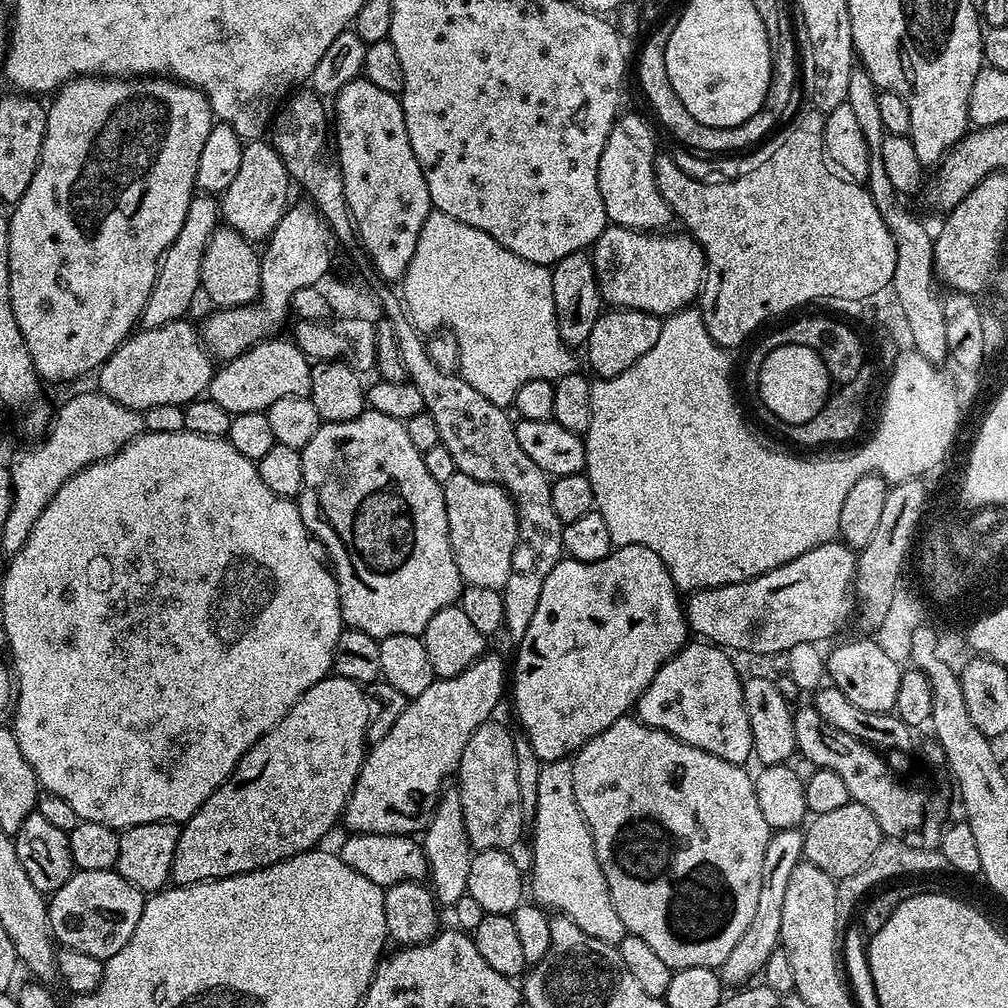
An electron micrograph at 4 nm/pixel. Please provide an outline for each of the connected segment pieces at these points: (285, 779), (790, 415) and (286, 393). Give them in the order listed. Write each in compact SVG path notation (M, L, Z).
M329 674L314 686L310 686L310 690L306 690L306 694L302 694L298 698L298 702L294 702L294 706L285 716L257 744L250 746L250 750L246 750L246 754L241 758L238 766L232 772L232 777L225 782L224 786L214 794L210 794L210 798L206 798L206 802L202 802L199 810L190 819L184 821L180 830L180 837L178 838L178 850L174 850L174 862L172 863L172 874L170 877L171 883L179 886L182 884L201 884L207 880L230 878L238 874L253 872L259 868L268 868L280 860L297 856L300 852L313 851L319 845L316 843L335 824L338 824L338 821L344 815L344 809L348 806L348 799L354 790L354 782L358 778L360 767L366 755L366 726L368 725L369 711L369 693L350 678L342 678L335 674Z
M778 346L759 362L760 373L756 376L756 388L760 391L760 400L770 415L780 419L781 425L810 422L810 418L814 418L814 414L822 410L833 391L832 377L828 375L822 358L818 358L818 354L810 350L810 346Z
M280 339L264 340L245 350L241 356L221 363L212 373L207 395L233 416L267 412L271 404L278 402L278 398L308 396L312 390L313 365L291 339Z

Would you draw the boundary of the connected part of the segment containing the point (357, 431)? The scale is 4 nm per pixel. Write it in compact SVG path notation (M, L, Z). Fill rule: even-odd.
M366 410L358 418L350 418L346 422L321 423L318 434L306 442L306 446L300 449L302 458L302 490L298 497L302 522L307 526L309 533L328 551L327 563L330 571L336 578L338 594L340 595L340 618L347 627L357 628L366 634L370 634L375 640L384 640L394 634L410 634L423 637L426 630L426 622L438 614L438 610L451 608L460 599L462 581L460 571L454 562L454 554L450 546L450 530L446 522L446 502L444 501L444 489L436 479L426 471L424 453L410 442L408 425L403 420L395 420L386 414L378 414Z

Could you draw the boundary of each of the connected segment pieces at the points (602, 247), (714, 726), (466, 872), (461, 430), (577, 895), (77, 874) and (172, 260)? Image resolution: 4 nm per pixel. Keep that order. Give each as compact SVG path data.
M617 224L604 229L590 249L600 298L605 305L633 308L667 318L689 307L702 291L706 271L704 251L687 234L667 236L664 230L635 232Z
M685 644L654 674L650 686L636 701L634 712L646 726L706 750L706 754L744 766L752 756L750 718L746 718L742 676L736 673L728 656L731 655L715 644Z
M456 786L445 787L440 793L440 801L436 804L434 814L428 827L422 833L422 847L428 863L427 879L432 880L430 891L437 903L445 909L452 909L458 898L468 894L470 882L470 862L474 849L466 834L466 818L462 814L462 798Z
M403 307L391 309L390 321L407 381L418 386L424 399L424 407L438 426L440 443L446 446L446 450L450 450L457 472L470 478L478 478L478 482L502 486L514 502L518 518L518 538L514 546L514 558L510 558L510 578L506 578L506 586L502 589L503 631L508 632L512 642L519 642L526 634L526 626L530 626L530 618L534 618L542 585L550 570L554 570L554 566L565 555L562 542L565 525L558 514L554 514L554 502L550 498L552 480L548 473L543 472L526 455L526 450L522 450L513 417L508 417L509 413L505 409L490 402L490 398L482 398L482 394L478 394L478 390L474 390L474 386L470 386L470 382L466 382L463 376L455 371L447 372L432 361L432 356L424 345L425 337L408 319Z
M571 759L541 763L538 774L538 802L536 813L530 817L530 832L531 828L532 880L530 876L530 892L531 895L532 892L536 895L533 896L535 903L553 913L570 918L574 926L590 934L590 938L598 938L607 944L619 945L620 939L626 934L624 923L622 918L618 918L618 910L614 910L614 902L610 898L610 890L606 886L602 866L598 866L592 835L582 818L582 810L578 810L578 802L574 798L574 770Z
M115 870L73 871L72 877L59 890L51 893L48 900L48 917L53 937L65 948L90 954L96 960L108 960L114 954L118 954L118 950L122 950L126 942L130 942L130 934L134 934L134 926L138 926L138 918L142 918L145 899L145 893L130 886L130 882L126 882L126 878L122 878Z
M197 191L186 210L186 222L182 222L182 230L178 230L178 238L170 242L164 252L159 266L156 268L156 281L150 290L150 298L146 298L146 306L140 315L140 324L144 328L166 326L175 320L185 319L189 314L188 307L192 304L196 292L201 291L200 267L202 254L208 245L208 239L216 232L221 223L220 201L215 195Z

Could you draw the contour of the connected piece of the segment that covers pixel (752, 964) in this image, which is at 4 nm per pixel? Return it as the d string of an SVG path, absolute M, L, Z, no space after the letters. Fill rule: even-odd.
M782 828L773 831L768 837L766 858L762 858L762 890L758 894L758 903L754 909L754 918L750 926L746 926L746 934L738 938L738 946L726 954L726 962L719 966L720 983L744 986L749 983L752 975L763 973L770 954L774 954L781 947L782 934L782 902L786 902L786 889L790 882L790 874L794 874L794 866L802 862L804 855L804 833L800 828Z

